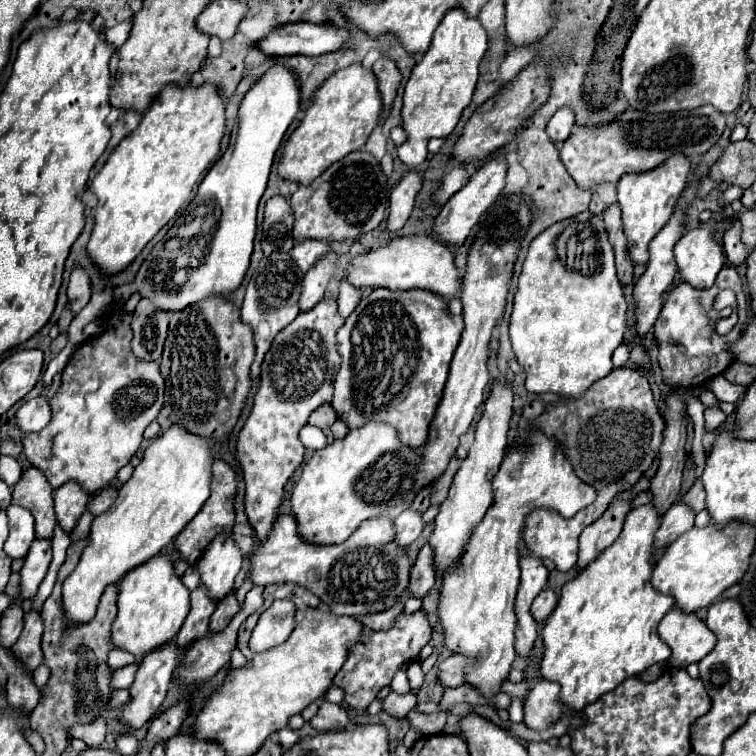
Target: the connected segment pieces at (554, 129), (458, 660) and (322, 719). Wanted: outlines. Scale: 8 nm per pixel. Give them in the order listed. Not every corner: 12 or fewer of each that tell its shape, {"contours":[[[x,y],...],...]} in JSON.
{"contours":[[[561,108],[547,124],[547,136],[557,146],[571,136],[571,108]],[[453,654],[439,664],[437,682],[443,688],[463,684],[469,660]],[[323,700],[309,722],[317,732],[343,730],[349,724],[347,710]]]}

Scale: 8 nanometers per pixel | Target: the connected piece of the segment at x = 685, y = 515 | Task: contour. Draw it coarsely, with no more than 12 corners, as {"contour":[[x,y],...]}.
{"contour":[[675,502],[661,518],[653,546],[665,548],[693,526],[693,510]]}

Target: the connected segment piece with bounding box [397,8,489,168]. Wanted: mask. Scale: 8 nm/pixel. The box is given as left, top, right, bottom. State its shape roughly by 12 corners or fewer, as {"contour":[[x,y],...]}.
{"contour":[[445,14],[405,84],[405,166],[455,130],[471,102],[487,32]]}

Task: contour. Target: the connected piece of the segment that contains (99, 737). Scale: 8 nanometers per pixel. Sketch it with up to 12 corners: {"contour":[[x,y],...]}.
{"contour":[[105,720],[75,724],[69,734],[97,748],[105,736]]}

